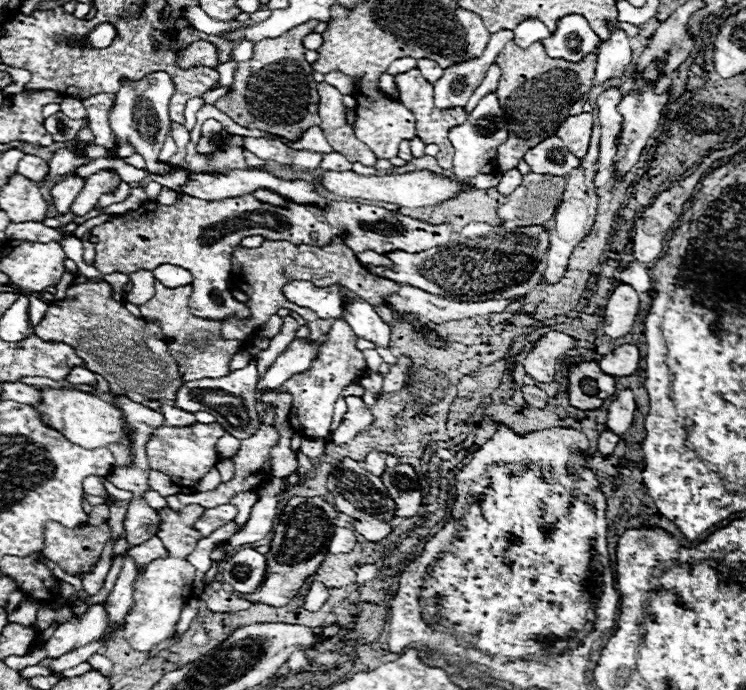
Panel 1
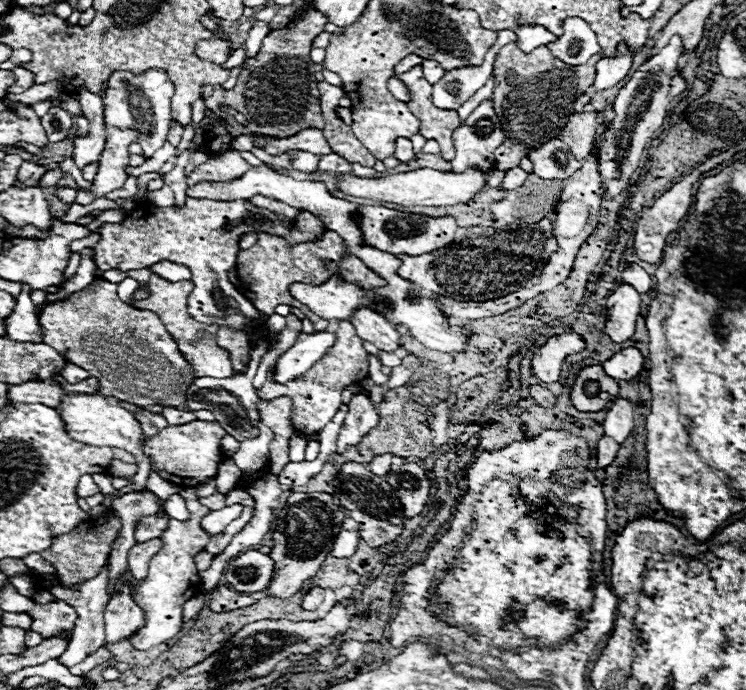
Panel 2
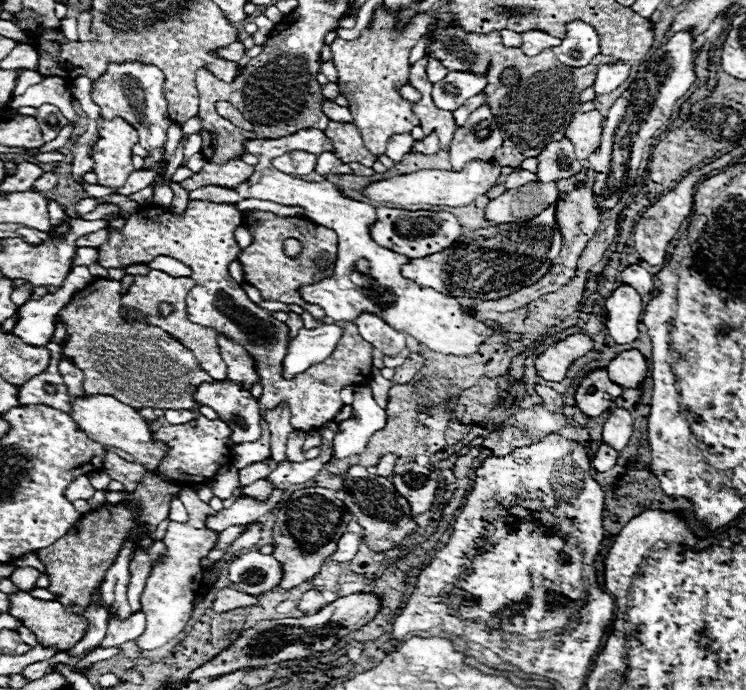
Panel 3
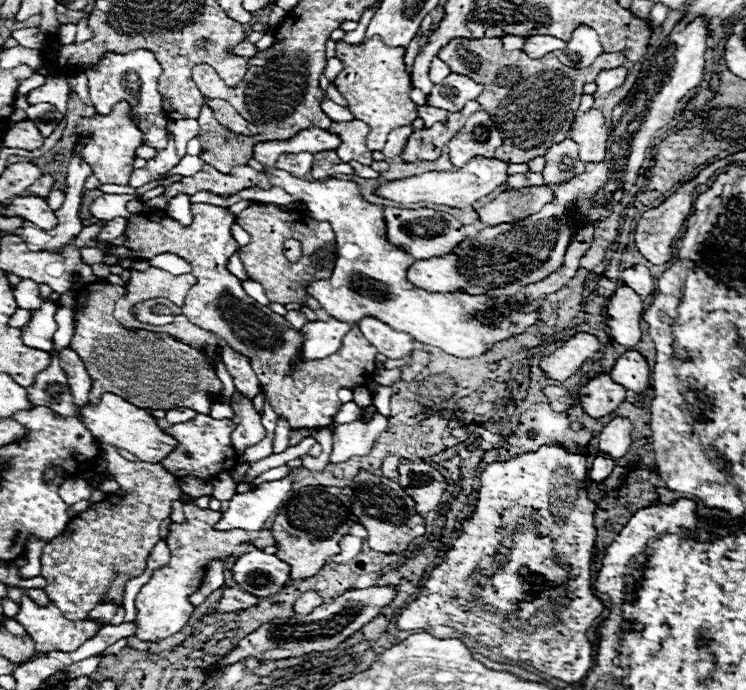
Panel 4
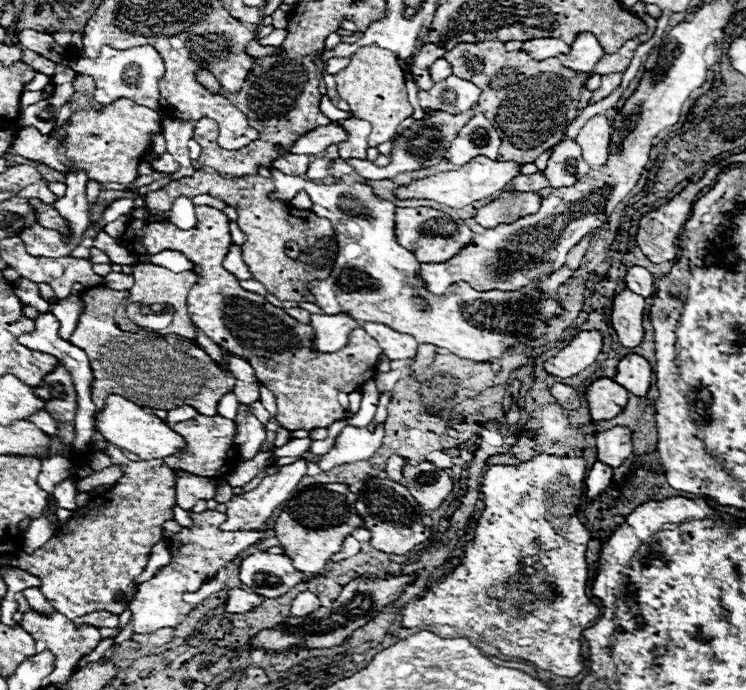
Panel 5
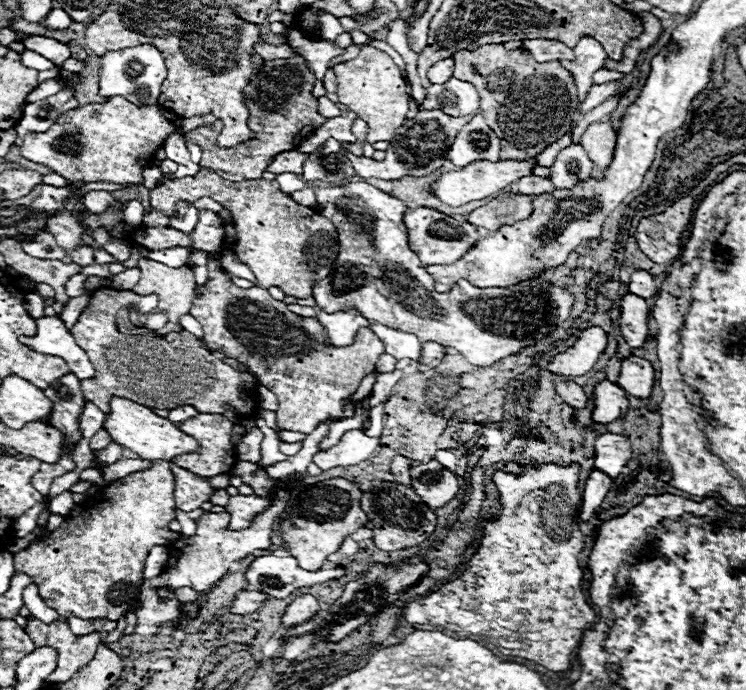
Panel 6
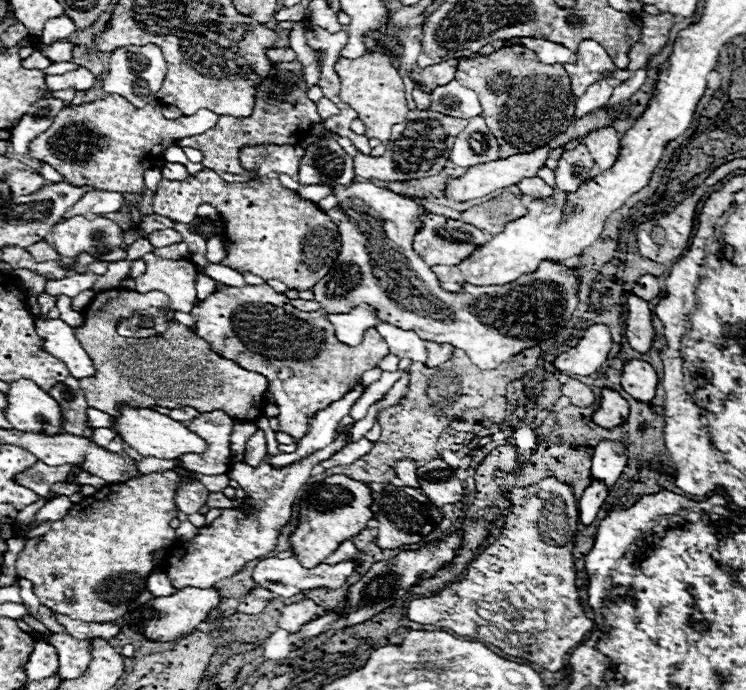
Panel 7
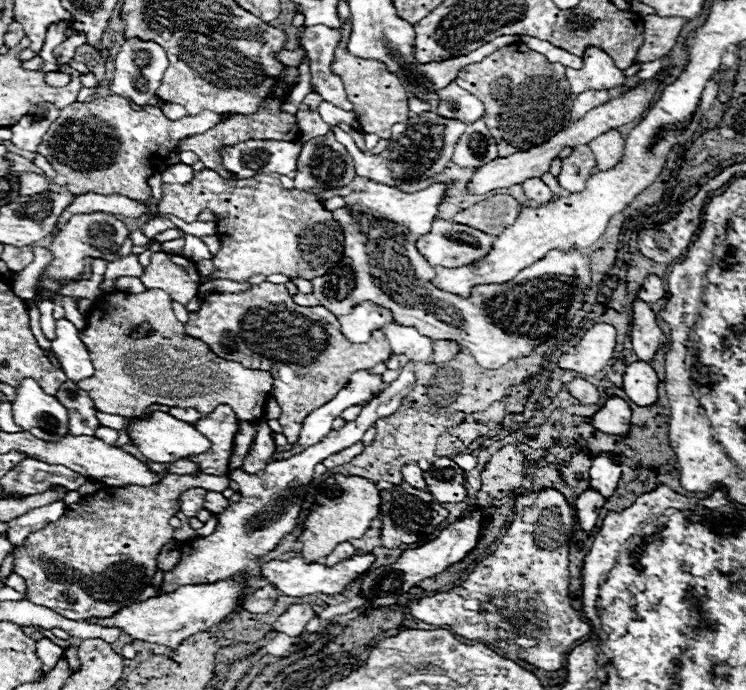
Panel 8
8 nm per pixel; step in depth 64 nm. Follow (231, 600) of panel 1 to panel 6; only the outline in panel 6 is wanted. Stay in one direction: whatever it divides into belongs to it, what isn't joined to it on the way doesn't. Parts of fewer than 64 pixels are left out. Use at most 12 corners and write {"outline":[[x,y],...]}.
{"outline":[[242,590],[236,594],[232,612],[252,614],[270,598],[264,592]]}

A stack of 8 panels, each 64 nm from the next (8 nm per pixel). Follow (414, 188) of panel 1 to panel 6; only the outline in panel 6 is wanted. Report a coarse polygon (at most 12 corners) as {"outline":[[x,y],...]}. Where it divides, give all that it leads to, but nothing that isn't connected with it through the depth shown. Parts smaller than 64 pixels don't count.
{"outline":[[478,160],[446,172],[434,194],[462,206],[482,200],[522,176],[532,160]]}

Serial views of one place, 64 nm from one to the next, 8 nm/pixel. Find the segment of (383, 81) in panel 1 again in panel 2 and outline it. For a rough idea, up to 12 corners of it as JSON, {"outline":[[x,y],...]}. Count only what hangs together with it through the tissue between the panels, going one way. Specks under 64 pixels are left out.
{"outline":[[397,77],[388,80],[387,88],[396,99],[406,103],[410,94]]}

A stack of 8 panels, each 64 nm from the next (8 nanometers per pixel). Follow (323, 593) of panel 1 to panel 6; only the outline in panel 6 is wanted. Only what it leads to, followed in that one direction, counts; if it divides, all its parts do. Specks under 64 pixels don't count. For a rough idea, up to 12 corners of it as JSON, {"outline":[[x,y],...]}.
{"outline":[[310,594],[298,596],[282,616],[284,628],[304,624],[320,610]]}

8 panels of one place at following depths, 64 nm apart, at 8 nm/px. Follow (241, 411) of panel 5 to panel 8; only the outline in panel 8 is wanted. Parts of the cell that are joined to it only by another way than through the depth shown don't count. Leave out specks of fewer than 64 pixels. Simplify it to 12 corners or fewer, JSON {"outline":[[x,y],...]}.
{"outline":[[266,418],[256,422],[256,438],[242,470],[258,474],[276,454]]}

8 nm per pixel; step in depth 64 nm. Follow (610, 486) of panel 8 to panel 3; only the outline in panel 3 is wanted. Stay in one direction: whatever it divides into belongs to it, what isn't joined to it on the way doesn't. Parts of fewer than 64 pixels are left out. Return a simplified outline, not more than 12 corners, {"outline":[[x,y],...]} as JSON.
{"outline":[[612,410],[602,442],[622,452],[632,436],[632,416]]}

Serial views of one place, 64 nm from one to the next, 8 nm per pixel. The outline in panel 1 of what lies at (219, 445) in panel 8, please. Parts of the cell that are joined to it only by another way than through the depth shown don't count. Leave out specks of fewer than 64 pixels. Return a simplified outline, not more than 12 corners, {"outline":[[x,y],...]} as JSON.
{"outline":[[160,426],[146,444],[150,470],[178,486],[216,464],[224,428]]}

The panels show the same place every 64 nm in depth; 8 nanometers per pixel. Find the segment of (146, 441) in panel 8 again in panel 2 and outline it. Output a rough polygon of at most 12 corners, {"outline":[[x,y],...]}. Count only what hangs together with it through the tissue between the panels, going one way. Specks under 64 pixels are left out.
{"outline":[[66,394],[58,412],[74,440],[136,458],[132,482],[105,496],[145,489],[152,462],[130,410],[100,394]]}

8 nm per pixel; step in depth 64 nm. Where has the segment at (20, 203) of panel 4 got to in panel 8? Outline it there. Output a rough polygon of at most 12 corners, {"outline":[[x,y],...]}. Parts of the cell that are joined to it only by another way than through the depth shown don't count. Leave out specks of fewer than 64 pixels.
{"outline":[[112,214],[72,216],[54,236],[38,296],[80,280],[84,258],[106,258],[128,238]]}

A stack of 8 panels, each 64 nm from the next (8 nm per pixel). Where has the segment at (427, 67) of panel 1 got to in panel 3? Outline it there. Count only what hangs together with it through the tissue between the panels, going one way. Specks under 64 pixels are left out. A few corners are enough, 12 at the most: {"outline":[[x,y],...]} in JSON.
{"outline":[[436,58],[428,60],[426,76],[432,84],[446,78],[448,70]]}

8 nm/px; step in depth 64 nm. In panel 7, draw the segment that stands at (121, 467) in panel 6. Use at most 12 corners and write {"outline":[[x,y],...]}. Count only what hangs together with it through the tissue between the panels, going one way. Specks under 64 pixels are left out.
{"outline":[[154,457],[135,461],[143,474],[165,472],[180,466],[178,459],[160,460]]}

